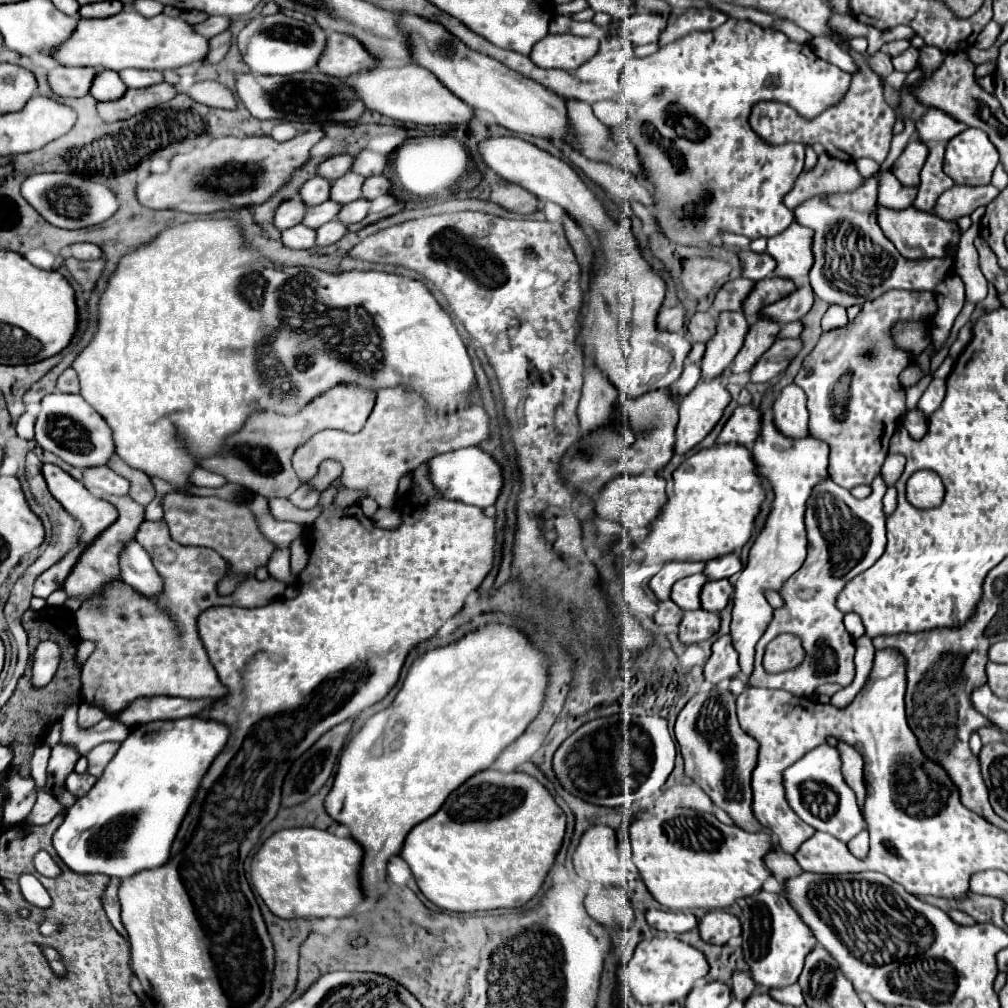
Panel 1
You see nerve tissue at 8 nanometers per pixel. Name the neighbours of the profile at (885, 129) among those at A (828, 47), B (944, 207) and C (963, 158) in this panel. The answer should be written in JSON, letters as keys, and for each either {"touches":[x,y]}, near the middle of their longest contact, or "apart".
{"A":{"touches":[849,54]},"B":"apart","C":"apart"}

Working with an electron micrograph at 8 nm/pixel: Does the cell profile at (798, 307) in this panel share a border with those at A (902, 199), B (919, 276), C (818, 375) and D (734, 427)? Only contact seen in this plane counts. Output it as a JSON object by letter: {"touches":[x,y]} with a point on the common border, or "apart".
{"A":"apart","B":{"touches":[812,288]},"C":"apart","D":"apart"}

